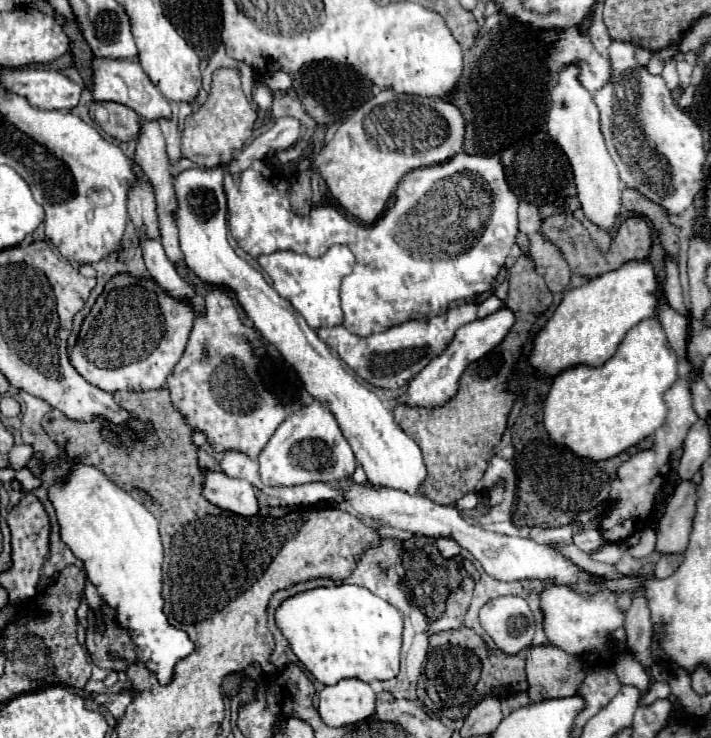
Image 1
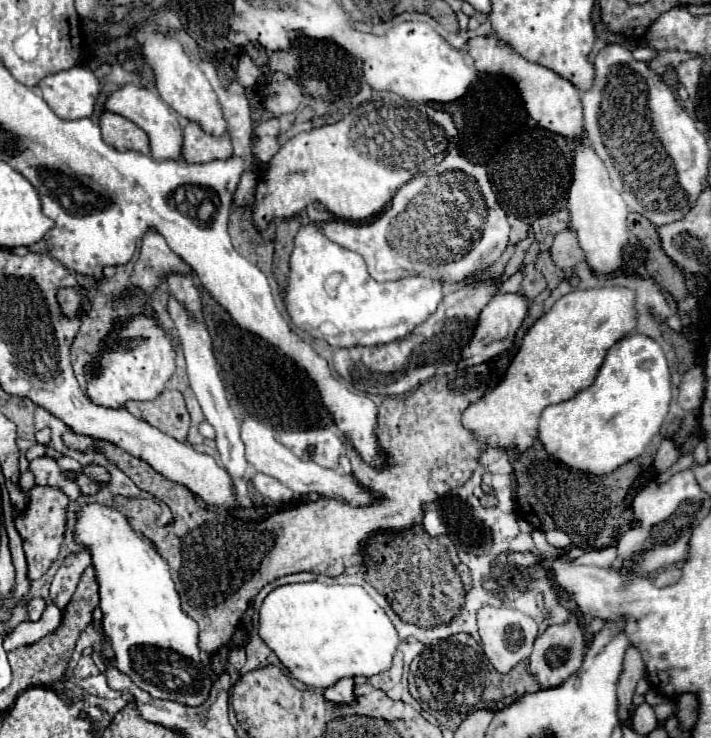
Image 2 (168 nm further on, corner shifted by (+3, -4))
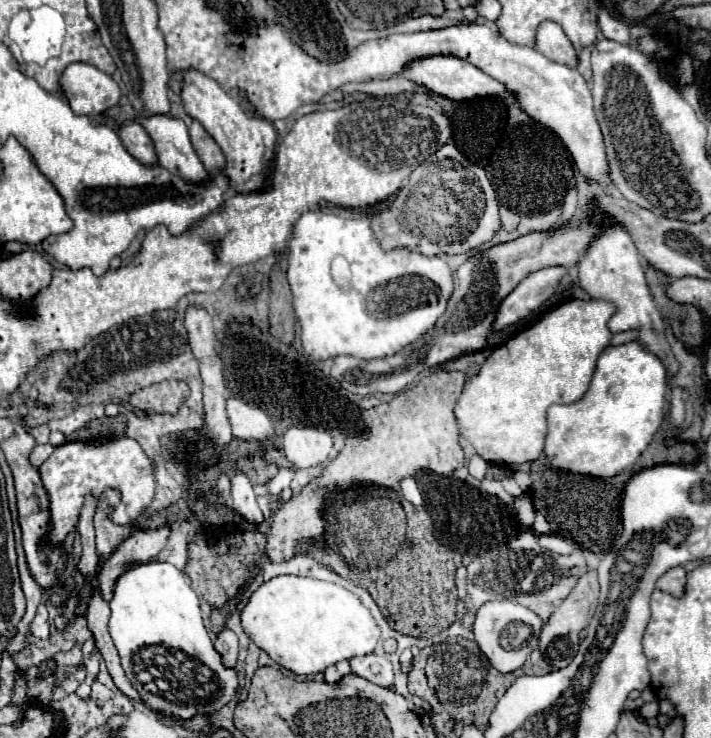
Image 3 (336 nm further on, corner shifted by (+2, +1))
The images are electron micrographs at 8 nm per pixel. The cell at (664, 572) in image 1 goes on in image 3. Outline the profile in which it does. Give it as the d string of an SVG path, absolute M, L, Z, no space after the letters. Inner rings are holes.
M673 567L669 569L665 575L661 575L657 579L657 587L665 593L671 593L675 597L679 597L685 589L685 569L683 567Z

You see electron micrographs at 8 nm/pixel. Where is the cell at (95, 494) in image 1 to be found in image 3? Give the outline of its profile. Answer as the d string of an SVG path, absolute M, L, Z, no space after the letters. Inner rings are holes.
M163 561L129 565L115 581L113 599L109 605L111 605L109 633L119 651L125 675L145 699L145 707L189 719L195 713L217 713L223 705L227 705L235 697L237 675L233 669L225 669L221 665L221 657L215 651L209 633L203 625L199 599L195 591L189 587L185 575L177 567ZM145 645L161 645L161 647L145 647ZM149 685L157 685L155 693L147 689Z

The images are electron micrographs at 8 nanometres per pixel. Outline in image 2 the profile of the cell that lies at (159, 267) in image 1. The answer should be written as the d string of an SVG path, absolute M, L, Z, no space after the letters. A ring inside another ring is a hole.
M170 298L168 304L170 316L174 318L176 324L176 332L178 332L178 340L182 342L182 350L186 356L186 366L188 366L188 378L190 378L190 386L202 406L204 418L214 426L216 430L216 444L218 444L218 452L222 458L222 464L226 468L226 472L232 478L242 478L248 472L248 462L244 458L244 450L242 450L242 440L238 438L238 416L230 404L230 398L226 396L226 390L222 386L222 380L218 376L216 370L216 360L212 354L212 340L210 334L204 326L204 322L198 322L198 326L194 326L194 322L190 322L190 318L186 318L186 310L182 310L182 306L178 306L178 302L174 302L174 298Z

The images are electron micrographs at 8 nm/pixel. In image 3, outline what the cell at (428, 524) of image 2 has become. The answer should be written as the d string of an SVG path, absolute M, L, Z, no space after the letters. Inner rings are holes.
M403 479L401 481L401 493L407 501L411 501L415 507L421 507L423 505L423 497L421 497L421 491L415 483L415 479Z

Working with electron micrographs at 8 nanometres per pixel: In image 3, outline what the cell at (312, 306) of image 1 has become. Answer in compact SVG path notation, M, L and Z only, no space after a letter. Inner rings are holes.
M323 211L303 213L293 225L287 261L287 281L301 323L301 341L305 355L311 361L323 361L337 355L355 355L361 359L389 357L435 325L445 311L445 297L449 299L453 291L453 273L447 267L445 257L423 257L405 247L397 247L389 253L381 251L367 217L343 219Z

